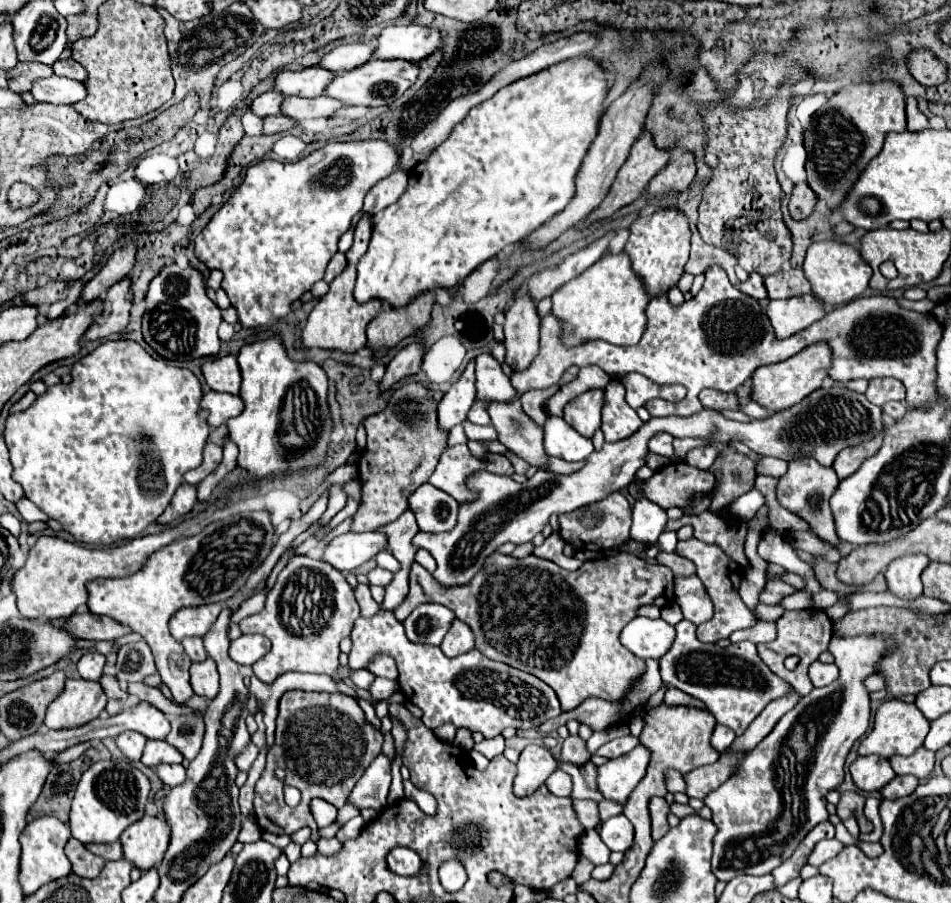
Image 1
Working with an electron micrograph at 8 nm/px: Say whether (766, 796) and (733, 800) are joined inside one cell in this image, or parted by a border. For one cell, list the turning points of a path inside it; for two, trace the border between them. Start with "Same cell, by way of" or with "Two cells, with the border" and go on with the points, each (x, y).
Same cell, by way of (749, 798)

